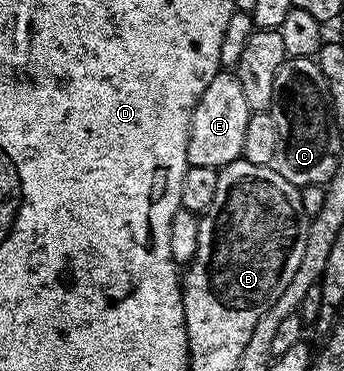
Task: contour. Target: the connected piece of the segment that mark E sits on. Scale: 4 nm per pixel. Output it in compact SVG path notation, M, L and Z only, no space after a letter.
M222 69L206 85L206 93L197 101L190 121L188 138L188 166L221 168L242 156L242 141L246 141L246 125L252 111L246 105L240 79L231 70Z

